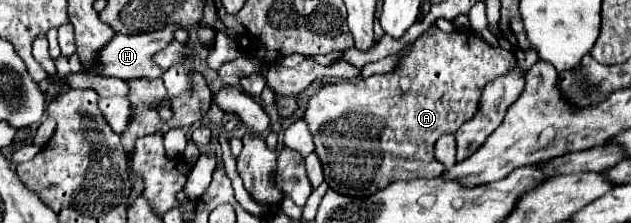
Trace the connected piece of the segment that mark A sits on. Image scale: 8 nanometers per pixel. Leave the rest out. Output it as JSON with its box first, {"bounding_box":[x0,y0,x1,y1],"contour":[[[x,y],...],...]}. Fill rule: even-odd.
{"bounding_box":[303,27,513,189],"contour":[[[431,27],[413,43],[409,55],[403,57],[399,67],[391,73],[371,75],[359,83],[343,81],[321,87],[307,103],[303,119],[313,133],[315,153],[323,165],[327,185],[331,189],[339,189],[341,185],[351,187],[355,183],[375,183],[375,189],[383,189],[401,179],[413,181],[439,177],[445,167],[433,155],[435,141],[445,133],[455,133],[465,121],[469,121],[477,113],[483,85],[509,73],[513,67],[513,53],[483,43],[471,29],[449,35],[437,27]]]}

